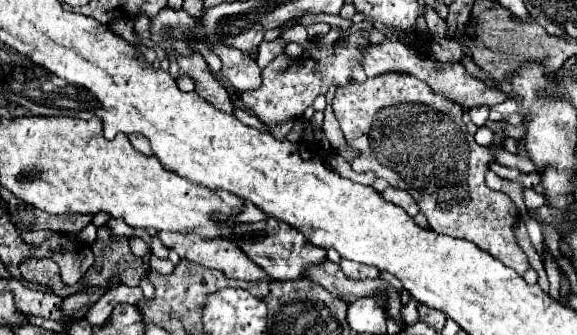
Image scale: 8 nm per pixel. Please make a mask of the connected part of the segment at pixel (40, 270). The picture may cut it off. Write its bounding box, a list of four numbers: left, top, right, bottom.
[21,259,83,297]

